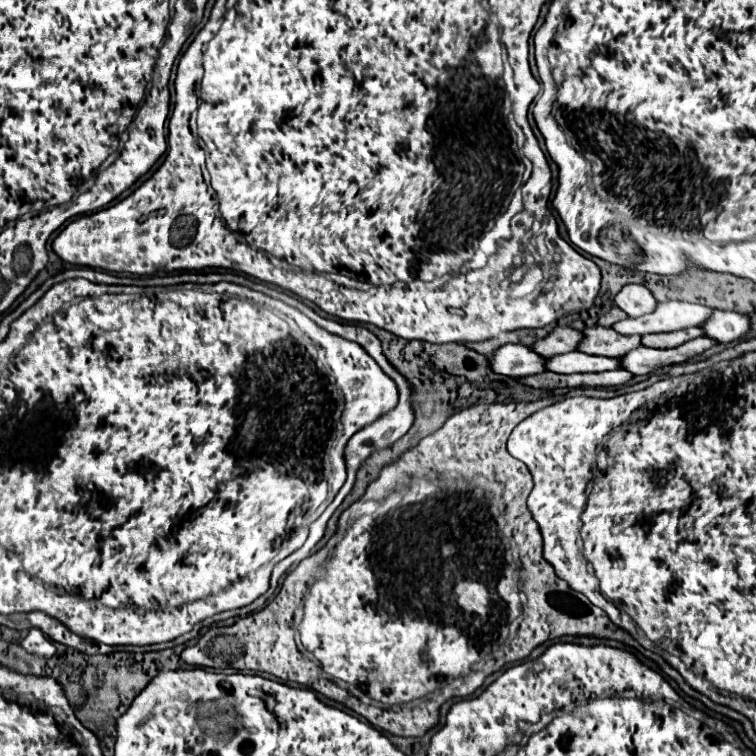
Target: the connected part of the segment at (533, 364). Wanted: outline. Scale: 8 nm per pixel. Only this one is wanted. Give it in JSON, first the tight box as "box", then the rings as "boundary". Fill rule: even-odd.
{"box":[490,344,544,378],"boundary":[[[506,344],[494,352],[490,366],[494,372],[512,378],[524,378],[544,372],[544,356],[538,356],[532,348],[522,344]]]}

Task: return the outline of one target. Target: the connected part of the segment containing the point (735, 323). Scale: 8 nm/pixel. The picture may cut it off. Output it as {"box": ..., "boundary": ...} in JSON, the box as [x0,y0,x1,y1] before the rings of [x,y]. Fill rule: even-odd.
{"box":[702,310,750,344],"boundary":[[[714,310],[714,314],[702,324],[702,328],[706,330],[706,336],[728,344],[732,340],[744,338],[750,332],[750,318],[738,312]]]}

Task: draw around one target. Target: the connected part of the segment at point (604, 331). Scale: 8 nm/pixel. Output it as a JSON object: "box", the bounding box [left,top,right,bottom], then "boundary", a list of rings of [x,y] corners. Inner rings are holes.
{"box":[578,326,642,358],"boundary":[[[594,326],[594,328],[584,328],[582,334],[584,334],[584,338],[582,338],[578,350],[584,354],[622,358],[632,348],[642,346],[640,336],[622,336],[622,334],[616,334],[612,328]]]}

